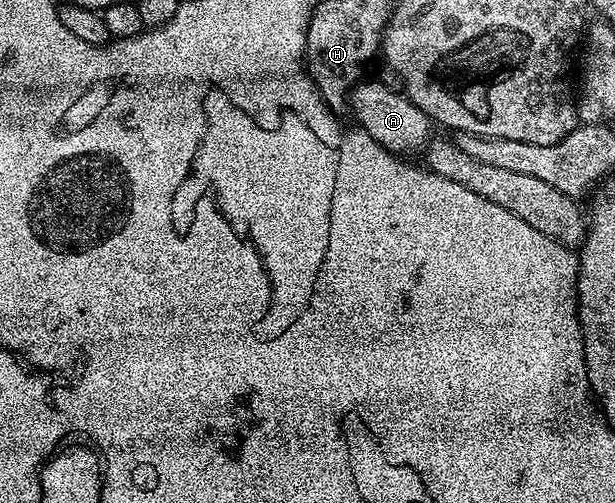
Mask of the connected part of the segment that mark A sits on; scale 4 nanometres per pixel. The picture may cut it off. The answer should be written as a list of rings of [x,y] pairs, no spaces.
[[[374,78],[366,81],[359,81],[348,96],[350,109],[352,108],[358,120],[357,125],[386,150],[397,154],[409,154],[408,152],[416,149],[419,151],[429,139],[429,130],[432,129],[426,113],[416,108],[405,93],[390,89]]]

